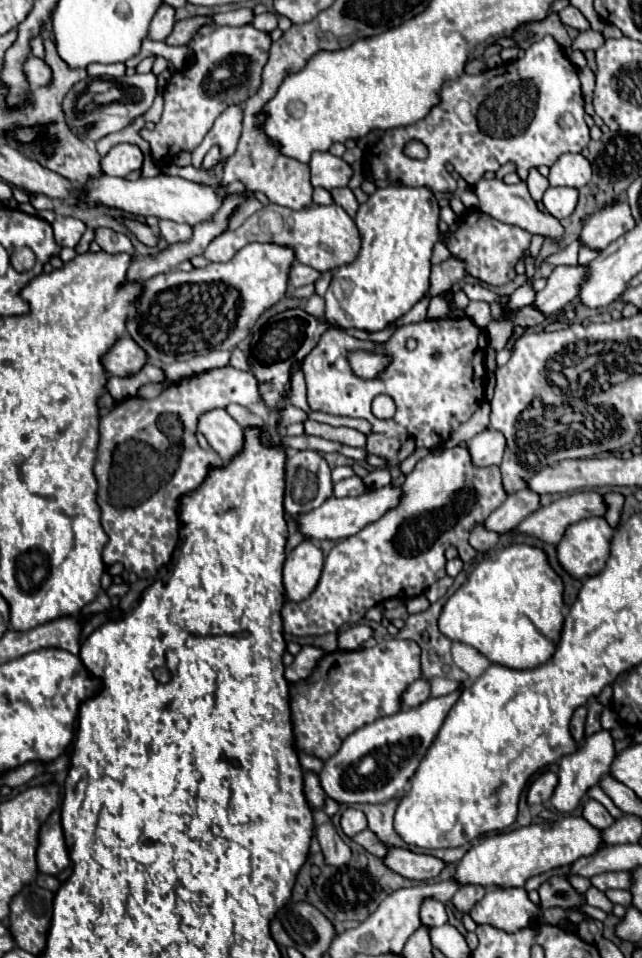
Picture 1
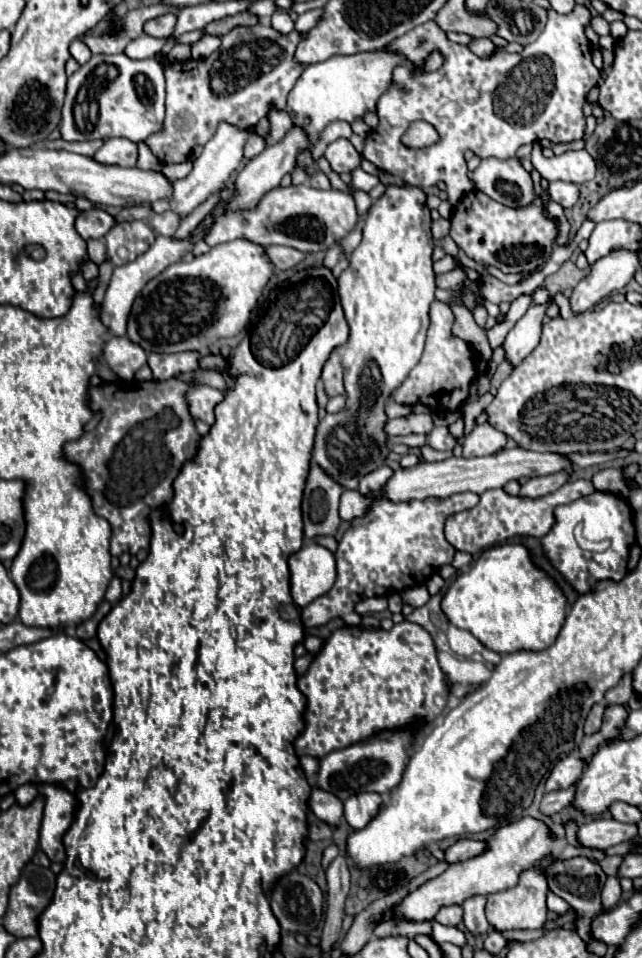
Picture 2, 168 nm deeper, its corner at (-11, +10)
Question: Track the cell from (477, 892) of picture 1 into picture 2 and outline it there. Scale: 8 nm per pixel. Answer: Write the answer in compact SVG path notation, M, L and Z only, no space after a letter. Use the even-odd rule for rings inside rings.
M471 897L463 903L463 911L465 911L465 917L463 917L463 923L465 923L465 929L471 933L471 935L485 935L491 931L487 919L485 919L485 897Z

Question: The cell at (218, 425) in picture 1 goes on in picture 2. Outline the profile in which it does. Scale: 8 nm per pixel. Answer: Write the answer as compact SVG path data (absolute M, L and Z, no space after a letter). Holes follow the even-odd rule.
M195 385L191 387L187 393L185 393L185 399L187 399L187 405L189 405L189 411L195 419L201 419L205 421L207 425L213 425L215 417L213 417L213 409L215 405L225 397L223 391L219 389L213 389L209 385Z

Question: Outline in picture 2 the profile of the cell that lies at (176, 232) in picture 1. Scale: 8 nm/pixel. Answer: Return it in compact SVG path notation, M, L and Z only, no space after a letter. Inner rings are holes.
M165 211L165 213L161 213L161 215L157 215L157 213L151 213L151 217L149 217L149 227L159 235L163 235L163 237L171 237L173 233L175 233L175 229L179 227L179 223L181 223L181 219L173 213L173 211Z

